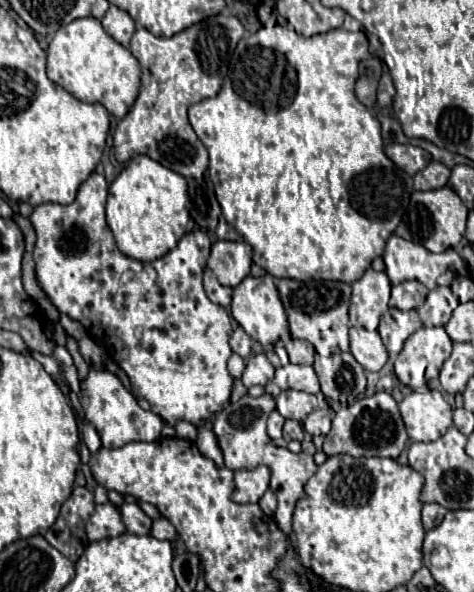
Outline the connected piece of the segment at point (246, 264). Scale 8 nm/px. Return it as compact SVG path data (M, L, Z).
M219 240L211 246L207 266L217 274L223 286L235 288L243 278L249 276L253 264L253 248L245 242Z

